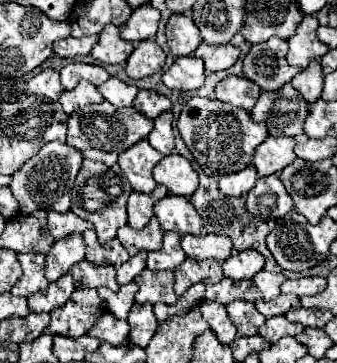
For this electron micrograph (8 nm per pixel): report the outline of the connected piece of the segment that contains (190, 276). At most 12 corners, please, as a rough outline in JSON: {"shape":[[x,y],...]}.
{"shape":[[186,258],[176,270],[176,296],[196,282],[220,282],[216,260]]}

